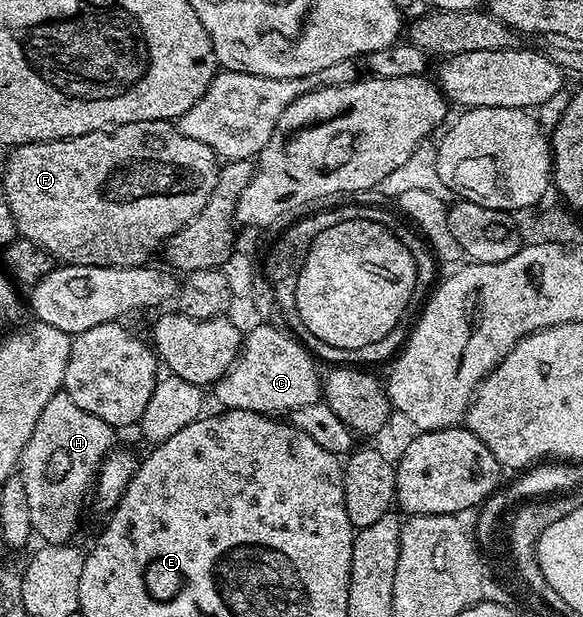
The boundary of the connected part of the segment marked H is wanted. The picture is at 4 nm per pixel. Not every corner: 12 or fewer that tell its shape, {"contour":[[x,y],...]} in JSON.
{"contour":[[64,390],[21,453],[32,530],[64,545],[114,428]]}

